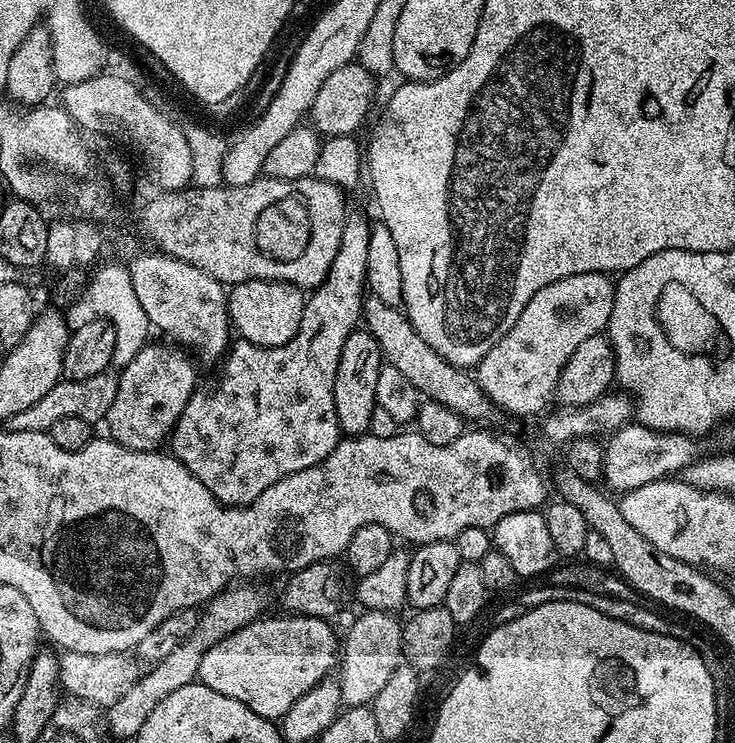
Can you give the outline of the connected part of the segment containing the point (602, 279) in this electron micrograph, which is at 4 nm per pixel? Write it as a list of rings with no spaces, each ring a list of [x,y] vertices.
[[[603,272],[574,274],[570,278],[550,282],[550,286],[542,286],[542,290],[538,290],[538,294],[526,302],[526,310],[522,310],[516,325],[475,365],[474,375],[480,381],[481,390],[491,398],[501,413],[509,412],[512,416],[532,416],[540,411],[543,413],[543,408],[553,403],[560,372],[574,350],[586,338],[601,335],[607,329],[615,297],[613,277]]]

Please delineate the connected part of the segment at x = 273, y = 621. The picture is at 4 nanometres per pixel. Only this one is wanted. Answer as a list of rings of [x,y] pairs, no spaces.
[[[265,615],[263,618],[242,626],[234,634],[230,634],[218,646],[210,646],[202,658],[202,666],[198,666],[199,683],[210,686],[210,690],[218,690],[218,694],[226,694],[226,698],[234,698],[242,702],[242,706],[250,706],[254,714],[276,722],[302,698],[318,682],[329,675],[338,664],[338,632],[331,628],[327,619],[319,616],[280,616]]]

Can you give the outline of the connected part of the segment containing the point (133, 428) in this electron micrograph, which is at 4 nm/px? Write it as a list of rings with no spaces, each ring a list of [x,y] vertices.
[[[148,342],[144,348],[135,354],[134,360],[118,372],[118,394],[114,394],[114,402],[106,417],[108,424],[107,435],[124,448],[135,452],[154,452],[161,447],[160,444],[169,439],[172,427],[178,422],[182,410],[186,410],[186,402],[190,402],[193,392],[197,391],[196,368],[192,365],[193,357],[183,347],[168,346],[163,348],[160,344]]]

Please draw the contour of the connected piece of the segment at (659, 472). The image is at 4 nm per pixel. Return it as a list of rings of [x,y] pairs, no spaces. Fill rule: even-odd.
[[[629,422],[607,437],[603,483],[608,483],[607,487],[613,493],[623,494],[638,486],[646,486],[646,482],[675,477],[696,463],[701,455],[696,444],[699,443],[687,432],[656,432],[653,428],[647,428],[645,424]]]

